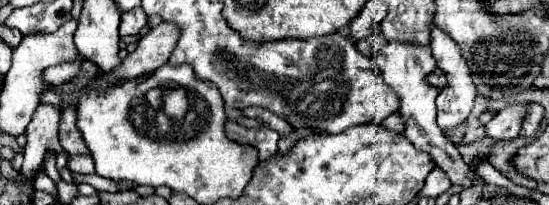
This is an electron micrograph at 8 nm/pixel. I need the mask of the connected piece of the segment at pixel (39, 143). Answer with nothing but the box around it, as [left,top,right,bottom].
[20,104,69,182]

